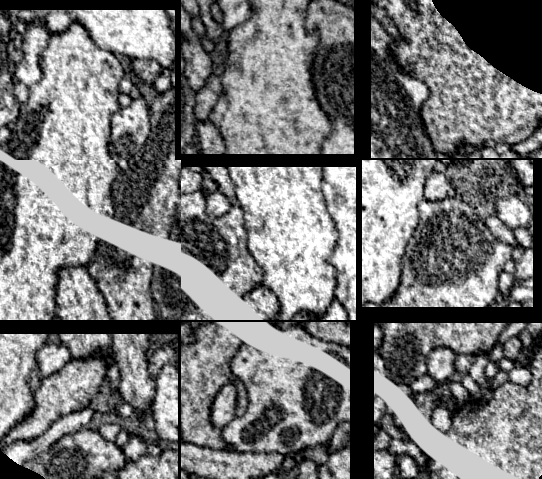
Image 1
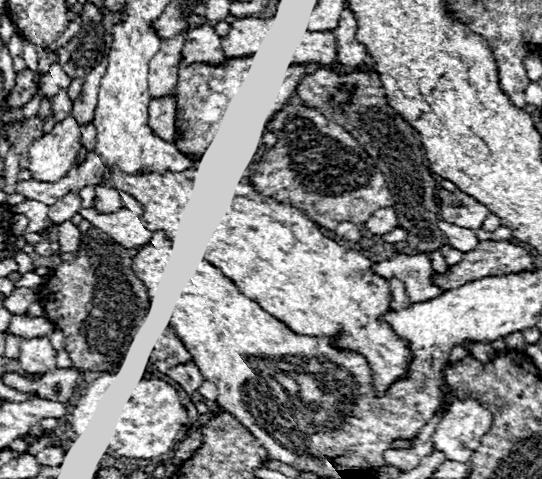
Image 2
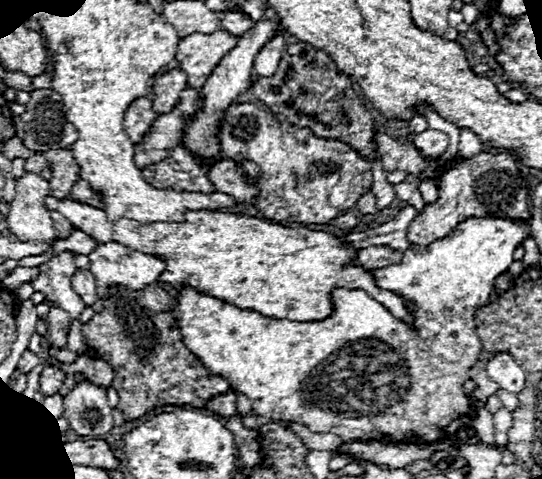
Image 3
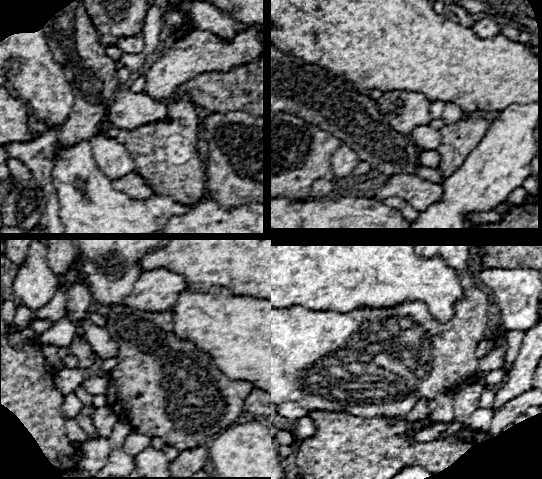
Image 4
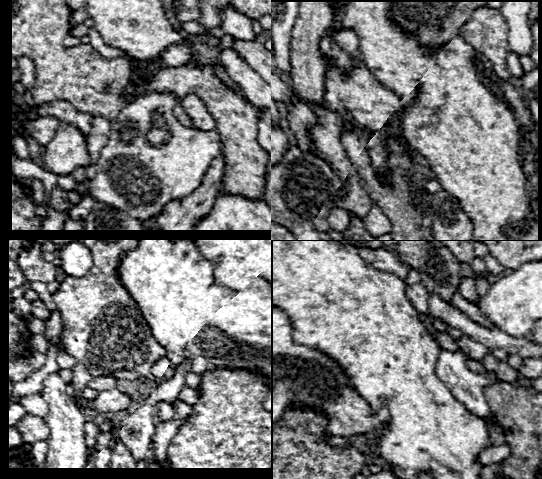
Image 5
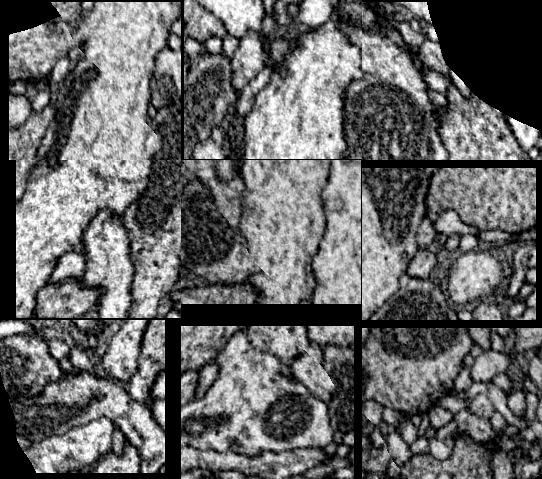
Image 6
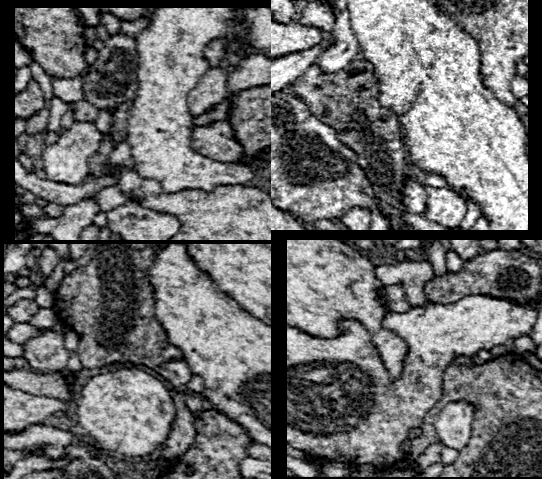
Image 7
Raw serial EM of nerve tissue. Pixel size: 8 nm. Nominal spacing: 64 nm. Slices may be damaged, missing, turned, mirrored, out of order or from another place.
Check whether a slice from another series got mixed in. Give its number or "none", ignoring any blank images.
none

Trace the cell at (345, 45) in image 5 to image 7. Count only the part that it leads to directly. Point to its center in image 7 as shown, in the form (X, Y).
(346, 47)

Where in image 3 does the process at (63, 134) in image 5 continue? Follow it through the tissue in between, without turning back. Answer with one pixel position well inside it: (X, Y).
(29, 219)

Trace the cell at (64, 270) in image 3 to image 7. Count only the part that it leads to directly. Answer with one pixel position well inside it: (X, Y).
(66, 230)

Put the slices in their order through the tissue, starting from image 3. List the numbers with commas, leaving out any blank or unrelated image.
3, 7, 2, 4, 6, 1, 5

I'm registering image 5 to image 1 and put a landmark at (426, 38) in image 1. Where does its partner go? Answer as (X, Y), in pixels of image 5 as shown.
(295, 461)

